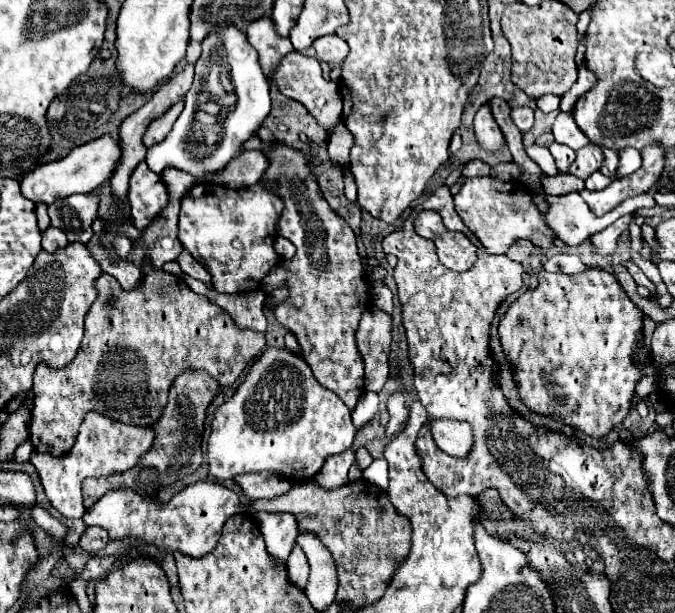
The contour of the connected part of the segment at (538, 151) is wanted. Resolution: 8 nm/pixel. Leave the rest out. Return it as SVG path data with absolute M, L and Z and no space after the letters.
M530 145L530 147L526 147L526 153L530 155L530 159L532 159L534 163L538 163L538 167L540 167L546 175L556 175L556 173L558 173L556 161L554 161L552 153L550 153L546 147Z

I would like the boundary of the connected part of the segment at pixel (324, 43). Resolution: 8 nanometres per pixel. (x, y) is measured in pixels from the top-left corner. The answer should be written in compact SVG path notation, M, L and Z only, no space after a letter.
M328 35L328 37L316 39L314 49L316 49L320 61L334 65L336 76L330 76L330 79L337 82L341 77L341 64L344 57L348 55L348 43L344 39L340 39L338 35Z

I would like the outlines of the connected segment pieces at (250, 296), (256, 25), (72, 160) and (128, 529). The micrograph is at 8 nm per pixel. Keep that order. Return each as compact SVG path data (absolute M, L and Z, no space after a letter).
M184 275L182 279L186 281L186 285L194 293L204 295L212 303L216 303L218 307L222 307L224 311L228 311L230 317L234 319L234 323L240 329L252 329L252 331L262 331L262 333L266 331L266 317L264 317L266 295L264 295L264 291L256 289L256 291L248 291L248 293L226 295L226 293L214 291L212 287L206 287L202 281L192 279L188 275Z
M270 17L258 19L246 29L248 43L258 51L260 55L260 67L264 69L264 75L270 79L270 75L276 71L276 65L280 65L282 57L292 51L292 43L286 37L278 37L274 31L274 23Z
M102 135L94 141L74 147L64 159L38 165L26 179L20 181L22 193L34 203L42 201L46 205L50 205L58 197L68 197L74 193L90 193L112 177L112 173L116 171L116 163L120 163L120 139L112 135Z
M196 481L174 493L166 503L158 503L158 499L134 493L132 489L108 491L84 513L84 517L88 517L90 525L104 527L110 539L130 537L156 545L160 551L180 551L190 557L204 557L216 547L226 519L240 511L244 511L244 507L240 505L236 493L212 481Z

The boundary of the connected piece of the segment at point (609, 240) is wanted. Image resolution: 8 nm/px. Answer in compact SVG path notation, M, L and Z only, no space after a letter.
M624 215L624 217L620 217L618 221L614 221L610 227L606 227L604 231L592 235L592 243L594 243L596 251L600 251L600 253L604 253L604 255L614 253L614 249L616 249L616 239L618 239L624 231L628 231L630 221L634 221L634 223L644 223L644 217L640 217L640 215Z

